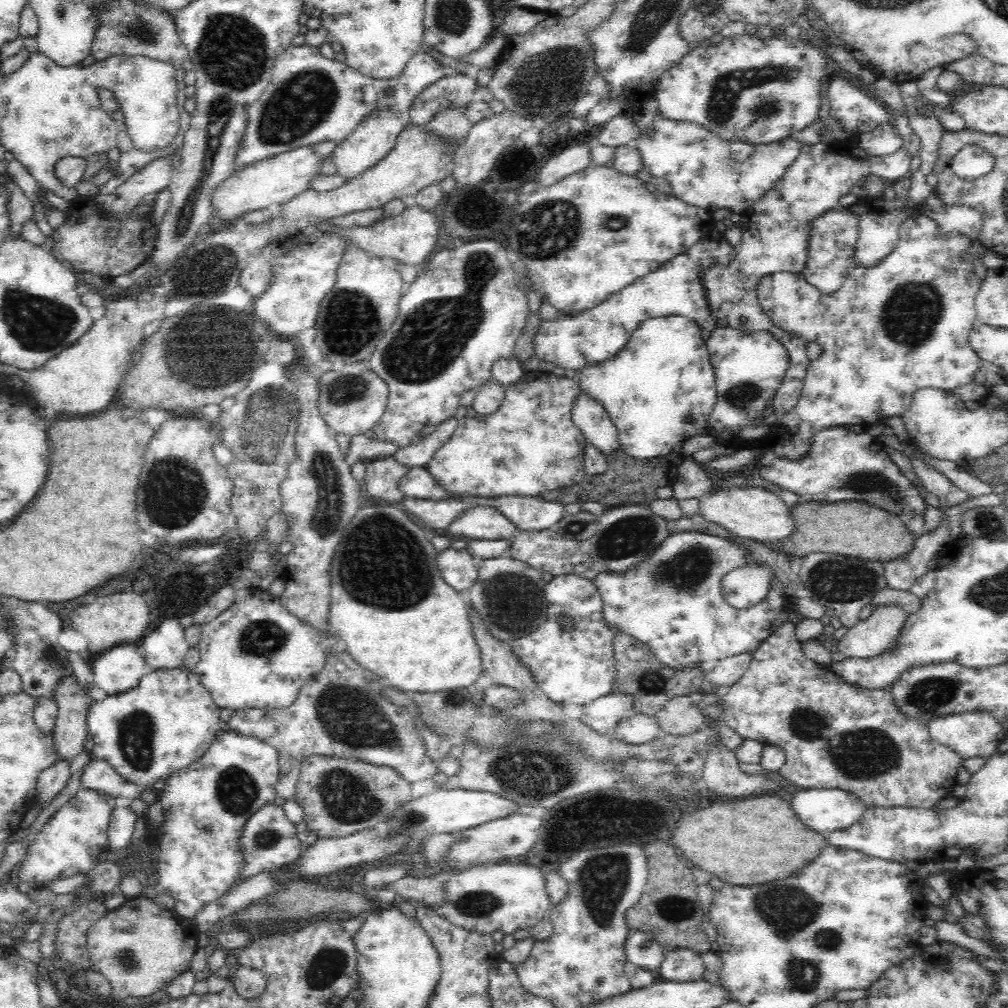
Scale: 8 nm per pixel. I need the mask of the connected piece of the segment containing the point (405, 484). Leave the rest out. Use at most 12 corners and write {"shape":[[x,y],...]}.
{"shape":[[414,467],[400,482],[408,497],[457,500],[468,496],[448,491],[425,467]]}

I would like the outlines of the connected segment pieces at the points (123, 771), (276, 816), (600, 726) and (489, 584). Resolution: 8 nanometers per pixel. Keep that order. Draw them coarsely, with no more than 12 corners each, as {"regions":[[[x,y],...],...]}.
{"regions":[[[181,666],[94,702],[90,760],[152,786],[221,732]],[[276,804],[243,833],[243,879],[300,860],[297,825]],[[610,694],[582,707],[579,719],[598,734],[636,714],[632,699]],[[508,555],[484,559],[465,600],[496,640],[546,622],[547,577]]]}

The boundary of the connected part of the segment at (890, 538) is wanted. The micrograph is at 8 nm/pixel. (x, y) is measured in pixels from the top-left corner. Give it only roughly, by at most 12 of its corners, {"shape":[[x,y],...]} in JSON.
{"shape":[[862,502],[796,503],[773,544],[882,563],[915,539],[901,517]]}

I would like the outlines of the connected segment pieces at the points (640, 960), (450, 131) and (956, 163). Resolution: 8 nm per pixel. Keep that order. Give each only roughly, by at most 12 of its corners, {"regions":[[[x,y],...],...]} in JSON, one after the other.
{"regions":[[[632,930],[627,962],[659,979],[665,952],[650,934]],[[452,103],[434,114],[426,129],[444,139],[468,131],[463,109]],[[978,147],[960,149],[952,169],[962,179],[985,175],[992,157]]]}

